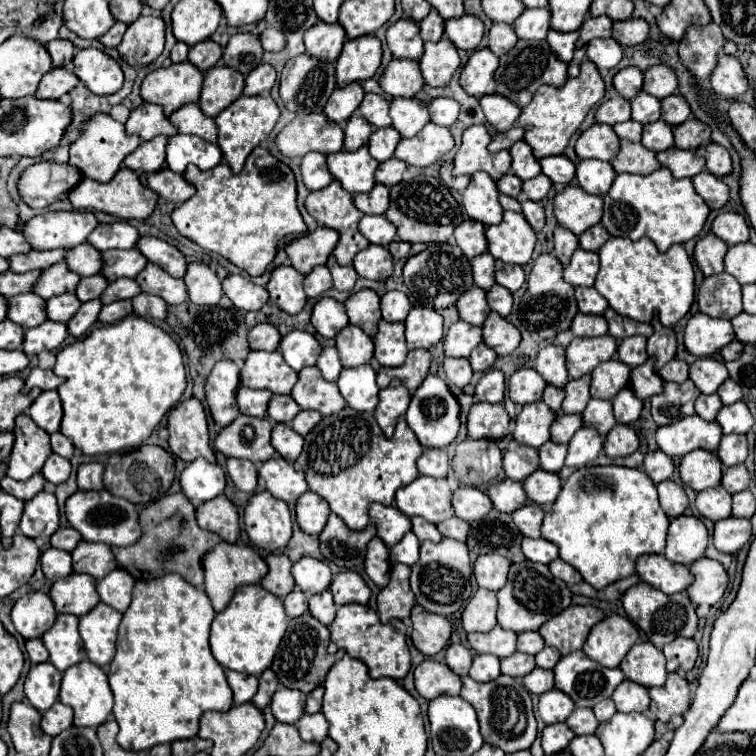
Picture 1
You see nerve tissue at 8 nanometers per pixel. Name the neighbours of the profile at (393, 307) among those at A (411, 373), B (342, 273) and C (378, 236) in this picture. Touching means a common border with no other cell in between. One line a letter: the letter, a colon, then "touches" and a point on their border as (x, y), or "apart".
A: apart
B: apart
C: apart

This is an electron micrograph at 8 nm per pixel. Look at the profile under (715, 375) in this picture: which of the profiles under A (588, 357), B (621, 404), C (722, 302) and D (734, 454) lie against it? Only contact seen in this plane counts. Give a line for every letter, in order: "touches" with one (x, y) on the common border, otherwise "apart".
A: apart
B: apart
C: apart
D: apart

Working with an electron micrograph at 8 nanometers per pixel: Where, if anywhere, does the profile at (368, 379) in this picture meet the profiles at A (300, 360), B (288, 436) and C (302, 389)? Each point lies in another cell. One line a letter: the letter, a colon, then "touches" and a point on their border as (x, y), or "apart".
A: apart
B: apart
C: touches (341, 393)

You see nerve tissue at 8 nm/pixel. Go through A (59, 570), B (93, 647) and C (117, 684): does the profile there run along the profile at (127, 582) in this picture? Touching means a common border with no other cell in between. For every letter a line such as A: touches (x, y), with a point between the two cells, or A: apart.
A: apart
B: touches (112, 607)
C: touches (130, 596)

